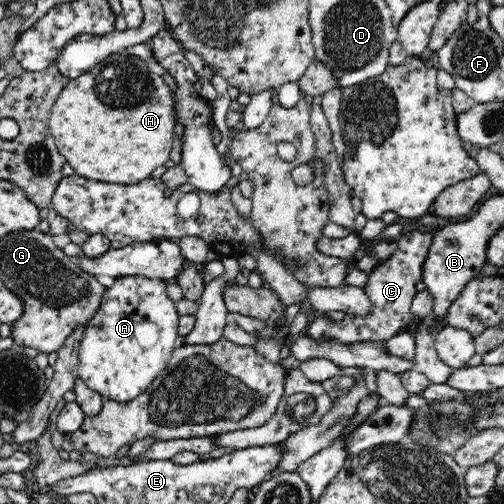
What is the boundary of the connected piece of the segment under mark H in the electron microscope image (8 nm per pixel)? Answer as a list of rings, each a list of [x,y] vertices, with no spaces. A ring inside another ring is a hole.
[[[118,53],[111,54],[88,73],[69,79],[53,105],[49,130],[59,154],[71,164],[78,176],[131,185],[148,178],[152,170],[169,160],[170,149],[174,144],[174,128],[177,126],[174,102],[174,92],[164,83],[162,76],[150,72],[145,61],[119,56]]]

